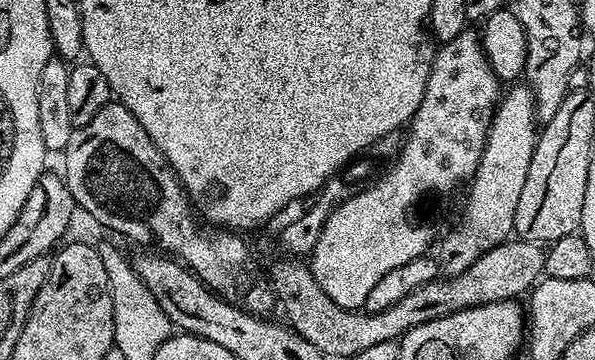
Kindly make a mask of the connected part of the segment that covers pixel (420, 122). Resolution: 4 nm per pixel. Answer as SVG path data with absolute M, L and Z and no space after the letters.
M466 30L460 32L455 38L444 41L433 53L433 65L431 66L431 74L427 78L427 90L423 94L423 102L419 106L419 110L409 121L407 131L404 133L401 141L400 151L397 152L394 163L389 168L389 173L382 180L374 182L370 188L362 187L362 192L357 192L354 196L349 196L340 201L337 209L331 214L331 218L327 218L327 222L323 226L323 234L319 234L319 242L315 242L313 251L308 257L307 263L311 274L315 278L315 282L319 282L319 286L323 286L323 291L326 292L327 298L331 298L331 302L335 302L344 308L354 310L364 309L367 302L367 294L371 294L371 290L381 281L386 274L391 270L395 270L399 266L405 265L406 262L411 262L411 258L419 258L426 255L430 251L429 248L438 239L437 236L437 219L441 216L441 207L445 204L445 199L460 186L466 182L472 181L477 168L481 164L481 155L485 149L485 144L489 140L489 129L493 126L493 117L499 107L499 101L503 95L502 81L498 80L497 75L491 70L491 66L487 62L487 54L481 45L481 37L476 31Z

